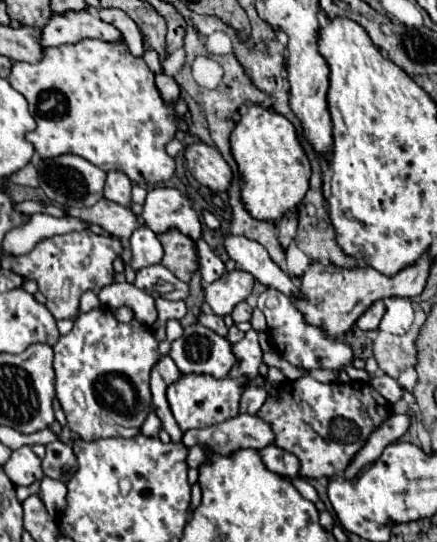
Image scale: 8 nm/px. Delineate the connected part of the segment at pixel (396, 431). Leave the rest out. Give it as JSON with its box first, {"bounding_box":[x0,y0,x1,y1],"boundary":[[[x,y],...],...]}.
{"bounding_box":[345,415,409,479],"boundary":[[[391,415],[387,421],[375,427],[367,443],[355,453],[349,467],[345,469],[345,473],[349,473],[349,479],[353,479],[361,467],[373,463],[381,455],[383,447],[395,443],[407,431],[407,427],[409,427],[409,415]]]}

